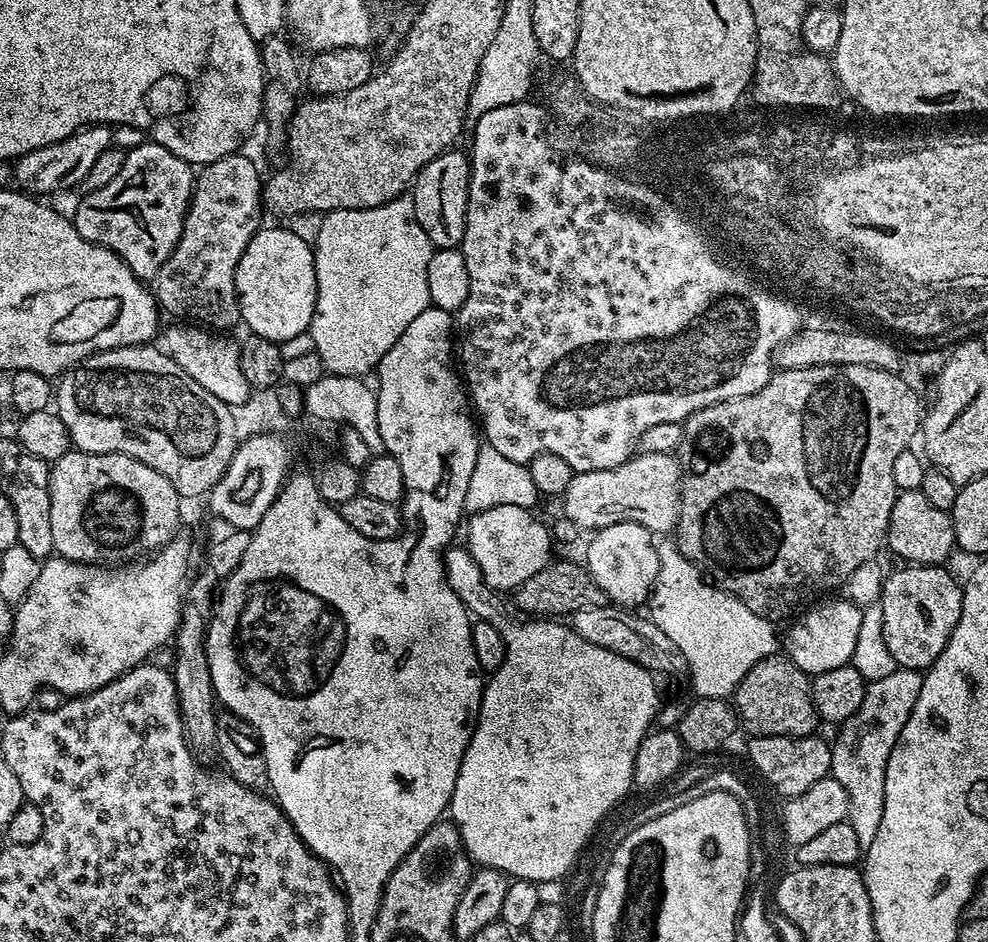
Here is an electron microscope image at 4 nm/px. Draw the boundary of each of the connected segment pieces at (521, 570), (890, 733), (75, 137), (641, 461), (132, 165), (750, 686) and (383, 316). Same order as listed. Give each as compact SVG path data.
M494 506L469 519L472 521L468 524L467 550L474 562L478 562L482 578L501 594L520 588L522 582L534 578L534 574L548 567L553 559L554 545L549 525L532 515L536 514L522 506Z
M897 667L896 671L869 683L864 689L862 706L850 719L845 720L839 729L840 737L832 744L832 770L830 775L842 784L842 790L848 795L848 818L850 826L854 826L854 834L858 834L861 849L867 850L870 842L874 842L874 834L878 834L878 825L882 822L882 806L886 794L886 762L890 762L890 754L898 742L898 734L902 734L902 726L910 718L914 710L914 702L918 702L918 694L922 690L923 675L914 668Z
M94 124L81 128L79 132L70 134L50 146L42 146L38 150L30 150L24 156L19 157L14 164L14 184L19 191L33 198L48 198L51 192L64 192L67 188L75 189L86 178L90 166L94 166L95 160L102 155L102 150L112 147L112 128L106 124Z
M640 452L622 466L610 470L577 472L566 486L563 519L599 530L618 522L638 522L653 534L671 533L680 516L680 462L671 452Z
M146 142L137 148L127 149L122 171L102 190L83 193L76 204L74 223L78 234L122 258L126 266L142 282L155 281L158 270L170 258L174 246L178 246L178 238L182 238L182 226L188 213L188 204L192 201L192 185L194 183L194 168L178 154L166 150L166 146Z
M787 654L767 656L750 666L735 690L734 707L743 731L752 736L810 736L817 731L810 677Z
M396 218L386 230L386 240L352 240L352 252L336 252L336 256L324 256L324 264L316 264L316 312L312 316L311 347L324 363L325 373L367 377L367 372L379 369L380 360L402 338L402 330L430 307L426 270L433 254L426 230L418 226L418 218Z

